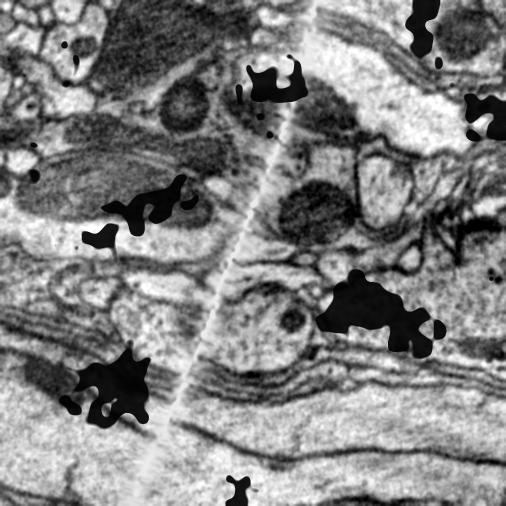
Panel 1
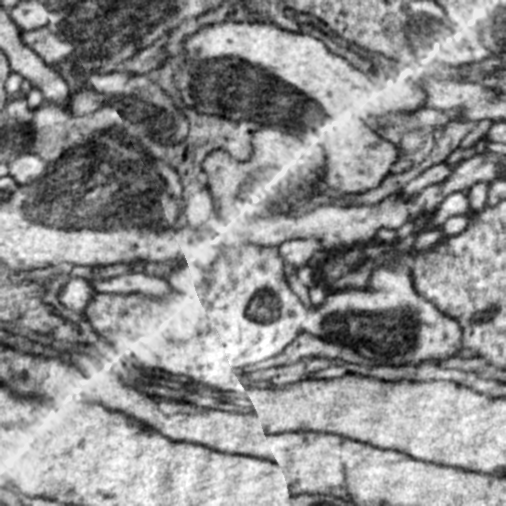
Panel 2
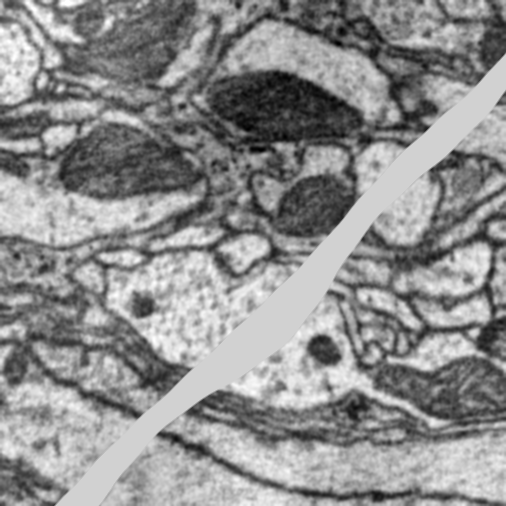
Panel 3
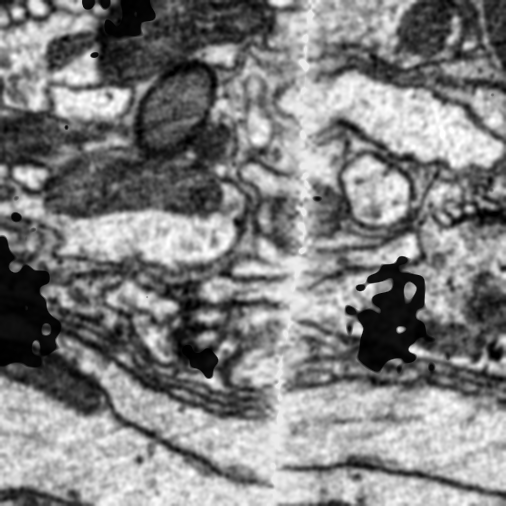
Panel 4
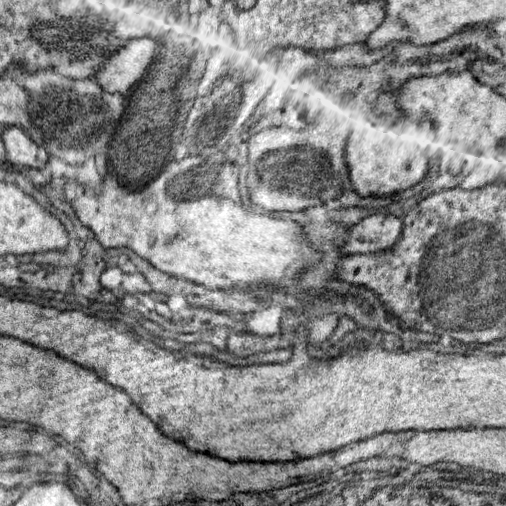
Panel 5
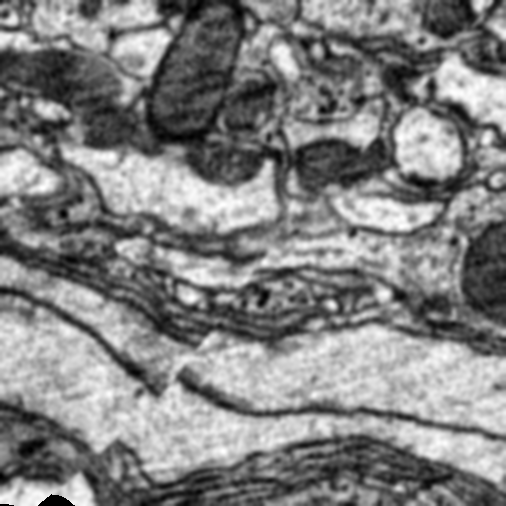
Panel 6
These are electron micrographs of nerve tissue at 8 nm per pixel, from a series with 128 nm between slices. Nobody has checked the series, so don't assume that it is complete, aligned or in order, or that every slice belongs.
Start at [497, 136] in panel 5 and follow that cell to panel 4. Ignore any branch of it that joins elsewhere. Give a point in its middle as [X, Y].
[414, 123]

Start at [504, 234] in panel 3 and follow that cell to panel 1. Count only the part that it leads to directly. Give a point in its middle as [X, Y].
[340, 267]

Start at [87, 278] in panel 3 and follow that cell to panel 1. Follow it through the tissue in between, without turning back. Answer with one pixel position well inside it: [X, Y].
[97, 291]

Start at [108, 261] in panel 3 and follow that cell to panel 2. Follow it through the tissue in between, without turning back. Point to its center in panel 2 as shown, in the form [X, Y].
[131, 283]

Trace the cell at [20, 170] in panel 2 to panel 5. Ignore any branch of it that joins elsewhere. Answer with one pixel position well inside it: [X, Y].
[20, 150]

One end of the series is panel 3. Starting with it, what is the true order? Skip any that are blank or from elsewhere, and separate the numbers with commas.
3, 2, 1, 4, 6, 5

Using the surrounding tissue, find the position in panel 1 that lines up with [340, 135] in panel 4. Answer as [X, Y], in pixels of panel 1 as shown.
[358, 130]

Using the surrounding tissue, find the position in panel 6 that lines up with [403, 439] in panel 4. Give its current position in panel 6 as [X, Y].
[433, 392]

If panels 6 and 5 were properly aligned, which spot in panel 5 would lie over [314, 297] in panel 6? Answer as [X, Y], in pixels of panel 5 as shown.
[292, 331]

